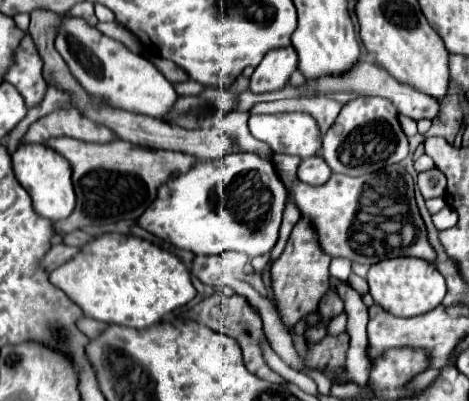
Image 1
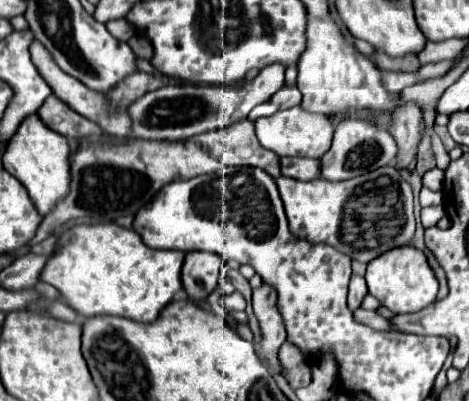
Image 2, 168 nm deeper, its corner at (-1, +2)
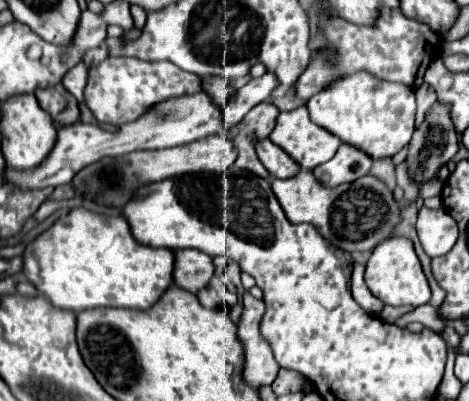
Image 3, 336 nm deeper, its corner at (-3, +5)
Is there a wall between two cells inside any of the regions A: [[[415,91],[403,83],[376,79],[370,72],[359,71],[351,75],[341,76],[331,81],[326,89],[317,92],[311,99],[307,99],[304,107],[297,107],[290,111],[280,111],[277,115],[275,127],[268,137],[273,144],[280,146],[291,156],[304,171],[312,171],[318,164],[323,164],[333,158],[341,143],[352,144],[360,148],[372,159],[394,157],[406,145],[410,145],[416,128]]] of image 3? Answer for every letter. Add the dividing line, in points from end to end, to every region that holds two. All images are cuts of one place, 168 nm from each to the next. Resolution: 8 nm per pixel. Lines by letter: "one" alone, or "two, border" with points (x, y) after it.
A: two, border (304, 107), (307, 110), (308, 116), (313, 121), (336, 135), (342, 142)

